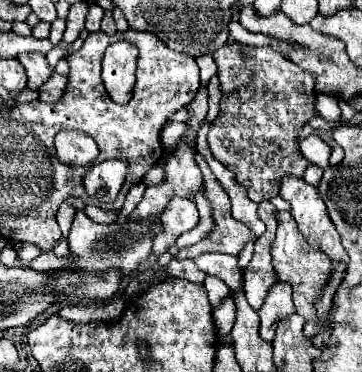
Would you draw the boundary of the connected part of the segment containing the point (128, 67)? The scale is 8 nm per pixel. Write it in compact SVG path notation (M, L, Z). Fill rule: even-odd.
M126 42L126 47L112 44L104 52L102 80L110 98L118 104L126 104L132 98L137 58L138 50L129 42Z

